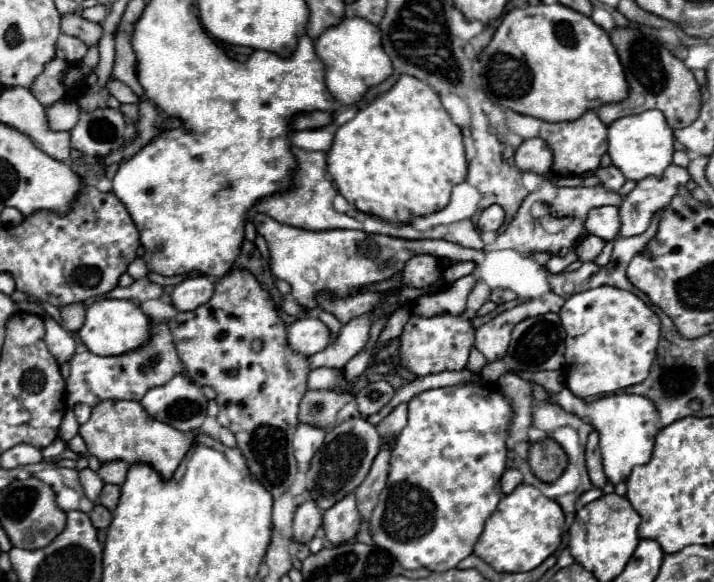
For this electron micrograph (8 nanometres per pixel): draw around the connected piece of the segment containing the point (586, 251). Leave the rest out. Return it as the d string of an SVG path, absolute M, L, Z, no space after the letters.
M586 235L578 245L576 245L576 253L578 253L578 261L594 261L600 251L604 247L604 239L596 237L596 235Z

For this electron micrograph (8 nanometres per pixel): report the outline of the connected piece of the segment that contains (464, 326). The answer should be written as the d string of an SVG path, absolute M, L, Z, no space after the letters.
M414 315L408 319L402 335L402 357L400 363L410 369L414 375L430 375L440 371L458 371L466 367L468 353L474 345L474 329L466 317L452 315L436 315L436 317L420 317Z

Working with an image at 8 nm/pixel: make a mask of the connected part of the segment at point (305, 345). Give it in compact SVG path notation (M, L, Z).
M302 317L288 327L288 345L294 353L312 357L314 353L328 347L330 331L320 319Z

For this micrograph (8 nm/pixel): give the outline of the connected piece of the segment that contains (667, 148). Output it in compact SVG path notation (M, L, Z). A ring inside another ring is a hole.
M656 109L644 111L640 115L622 117L608 127L608 155L612 159L612 165L616 165L630 181L642 181L646 177L660 179L666 167L672 165L672 153L674 153L672 129L668 127L664 115Z

